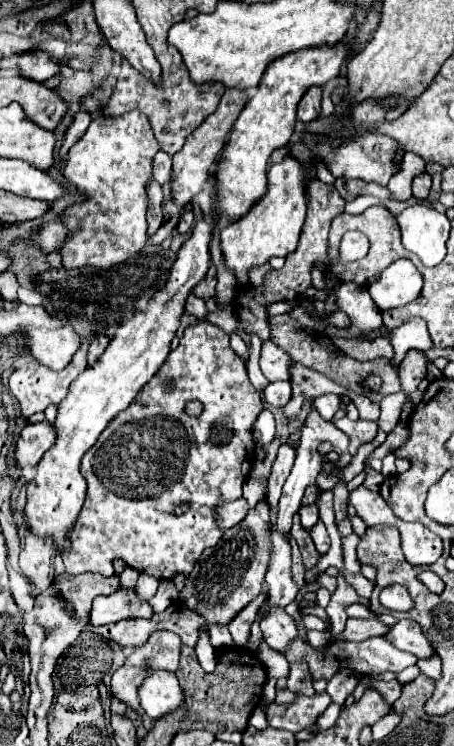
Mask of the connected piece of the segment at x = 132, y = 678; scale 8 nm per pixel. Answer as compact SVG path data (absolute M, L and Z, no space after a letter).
M158 631L158 633L152 633L150 635L150 641L146 641L146 645L142 647L136 647L124 661L124 665L112 675L112 695L118 697L120 701L128 703L130 707L134 707L142 717L144 717L144 727L146 729L152 729L152 721L150 717L144 715L144 711L140 709L140 703L138 703L138 685L144 681L144 677L148 673L152 673L154 669L168 669L168 671L176 671L178 669L178 659L180 659L180 647L182 647L182 641L176 633L170 633L170 631Z

